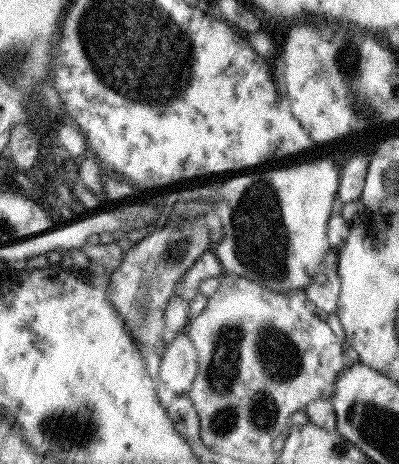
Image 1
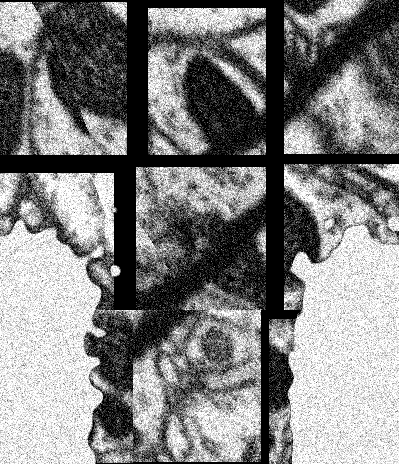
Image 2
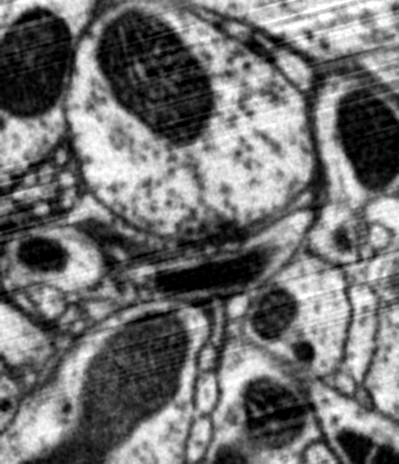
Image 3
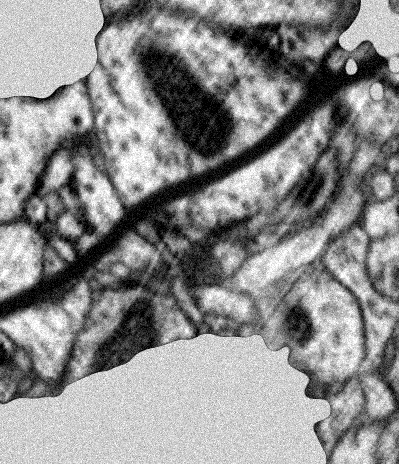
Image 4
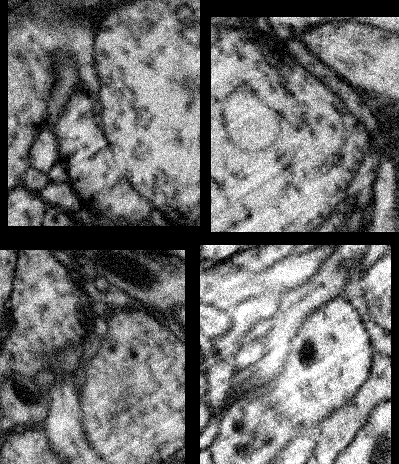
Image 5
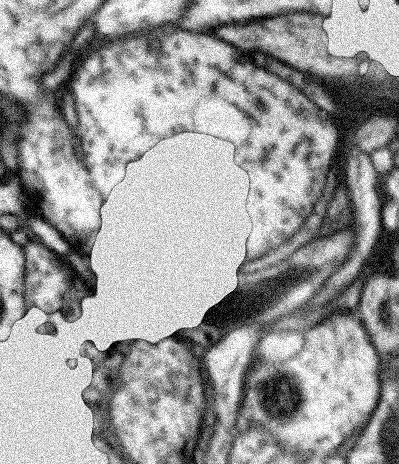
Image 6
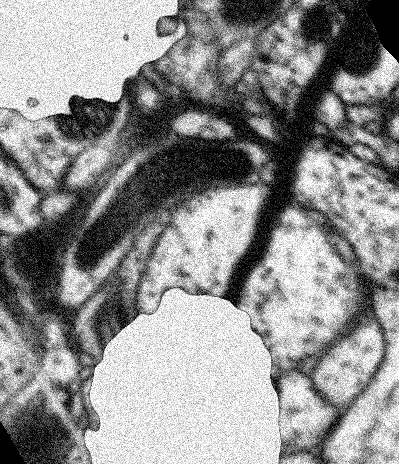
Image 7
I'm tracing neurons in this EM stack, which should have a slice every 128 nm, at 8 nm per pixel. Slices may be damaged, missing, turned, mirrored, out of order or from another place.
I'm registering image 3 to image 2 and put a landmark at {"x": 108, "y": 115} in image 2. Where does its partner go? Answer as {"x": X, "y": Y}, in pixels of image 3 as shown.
{"x": 154, "y": 119}

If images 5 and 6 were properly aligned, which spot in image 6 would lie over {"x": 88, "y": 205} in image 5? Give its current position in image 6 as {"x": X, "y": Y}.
{"x": 69, "y": 241}

